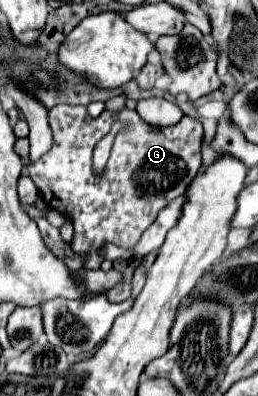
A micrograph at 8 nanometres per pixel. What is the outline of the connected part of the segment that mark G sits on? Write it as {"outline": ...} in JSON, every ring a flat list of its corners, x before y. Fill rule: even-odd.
{"outline":[[58,104,50,110,50,128,54,146,38,162,26,164,26,172,38,186,46,206,72,218,74,238,70,246,82,258,100,260,98,250,104,242,132,248,142,232,154,224,158,212,180,196,200,170,202,124,190,116,174,126,156,128,142,122,138,112,126,106,118,112,104,110,98,118,92,118,86,106],[114,120,126,122,128,128,116,134,104,172,94,174,94,146,108,134]]}

